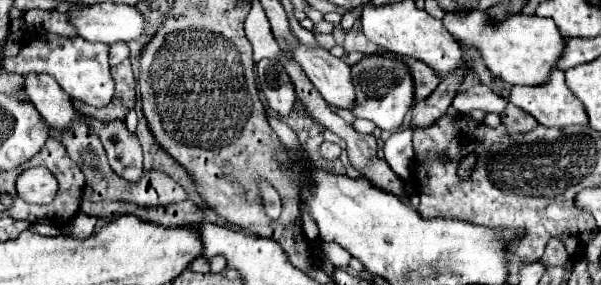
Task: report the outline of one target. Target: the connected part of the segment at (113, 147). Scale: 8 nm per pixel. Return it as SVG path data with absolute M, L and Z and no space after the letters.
M89 118L87 126L93 128L101 138L113 172L129 182L137 182L143 174L143 156L137 136L131 136L127 126L119 120L103 124L95 118Z

